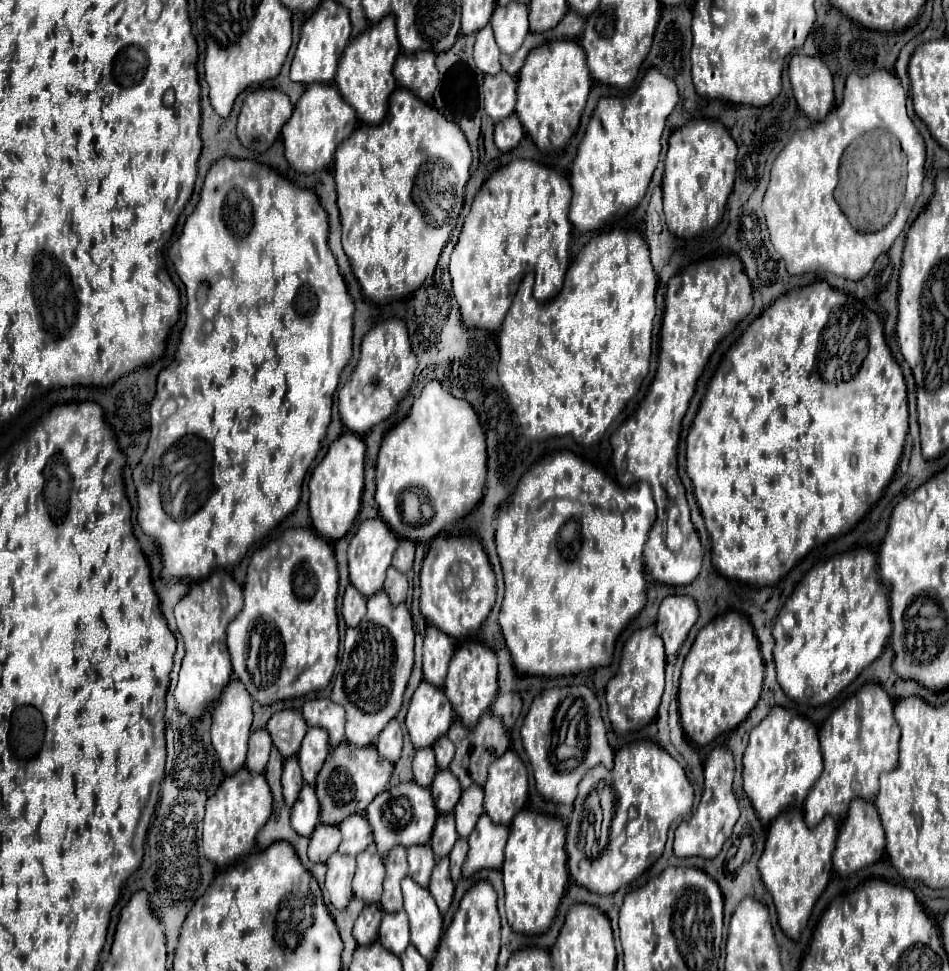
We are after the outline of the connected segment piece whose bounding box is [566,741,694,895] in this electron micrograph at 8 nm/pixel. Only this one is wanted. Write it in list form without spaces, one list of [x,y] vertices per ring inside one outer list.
[[[636,741],[622,747],[614,757],[612,767],[612,785],[616,785],[616,807],[636,807],[640,823],[638,831],[626,839],[620,853],[624,859],[608,861],[604,853],[596,853],[596,857],[588,857],[584,849],[580,849],[580,817],[584,817],[584,805],[576,805],[572,811],[572,821],[568,823],[566,835],[566,853],[568,853],[568,871],[574,881],[594,893],[610,895],[616,893],[620,887],[638,879],[646,869],[650,869],[656,859],[664,851],[666,833],[674,819],[686,819],[692,813],[694,789],[686,779],[684,769],[672,759],[660,745],[652,741]]]

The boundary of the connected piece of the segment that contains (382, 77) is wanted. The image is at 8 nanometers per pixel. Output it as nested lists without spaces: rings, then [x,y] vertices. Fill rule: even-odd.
[[[386,15],[378,23],[372,23],[364,33],[354,37],[344,55],[338,61],[338,71],[334,77],[340,95],[348,105],[352,105],[358,113],[358,119],[368,125],[378,125],[388,109],[388,97],[396,89],[396,81],[392,77],[392,65],[396,55],[400,53],[400,45],[396,39],[396,21],[392,15]]]

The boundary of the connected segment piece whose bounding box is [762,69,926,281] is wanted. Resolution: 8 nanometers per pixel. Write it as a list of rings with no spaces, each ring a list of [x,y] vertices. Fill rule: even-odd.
[[[874,69],[868,75],[850,73],[846,77],[842,103],[836,105],[824,121],[812,123],[804,131],[796,131],[776,157],[770,171],[768,189],[762,199],[762,213],[766,217],[770,241],[776,253],[784,259],[788,273],[798,275],[808,271],[826,271],[850,281],[860,281],[872,269],[876,257],[884,253],[902,233],[908,213],[922,191],[924,161],[924,139],[908,117],[906,93],[900,79],[886,69]],[[874,129],[892,133],[908,157],[908,205],[902,203],[894,219],[882,231],[858,233],[834,201],[834,189],[838,183],[838,165],[844,149],[856,137]]]

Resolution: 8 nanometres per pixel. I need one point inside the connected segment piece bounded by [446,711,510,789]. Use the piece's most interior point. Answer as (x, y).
(476, 748)

